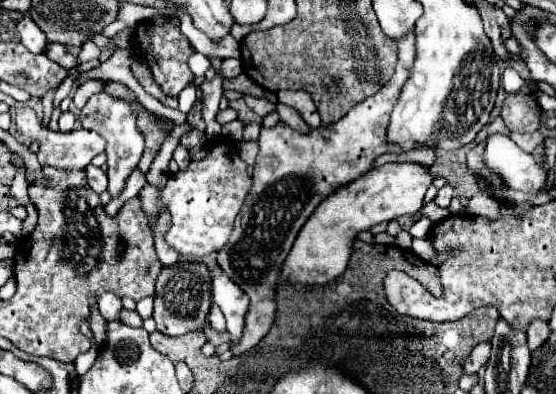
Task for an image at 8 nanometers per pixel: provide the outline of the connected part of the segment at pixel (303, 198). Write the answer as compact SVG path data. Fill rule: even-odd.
M408 32L398 42L398 66L394 76L370 98L356 104L342 120L330 128L310 128L308 136L278 122L274 128L260 130L260 152L254 162L254 184L244 200L240 214L234 220L234 230L228 244L218 252L220 268L250 296L250 308L244 320L242 340L232 344L232 356L242 356L254 348L274 322L274 292L276 280L286 254L290 252L296 234L318 208L318 204L338 186L364 174L378 156L386 152L404 152L400 144L386 140L390 114L400 98L400 92L414 66L414 34ZM320 134L330 134L322 138Z

